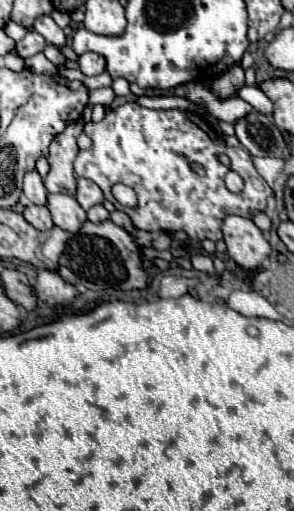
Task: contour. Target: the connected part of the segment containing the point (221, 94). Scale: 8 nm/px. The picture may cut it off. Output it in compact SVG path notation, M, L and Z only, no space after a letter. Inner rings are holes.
M232 66L228 68L228 72L224 72L222 76L218 76L216 80L212 80L212 90L214 96L220 100L226 100L230 96L238 96L238 90L244 86L244 70L242 66Z

